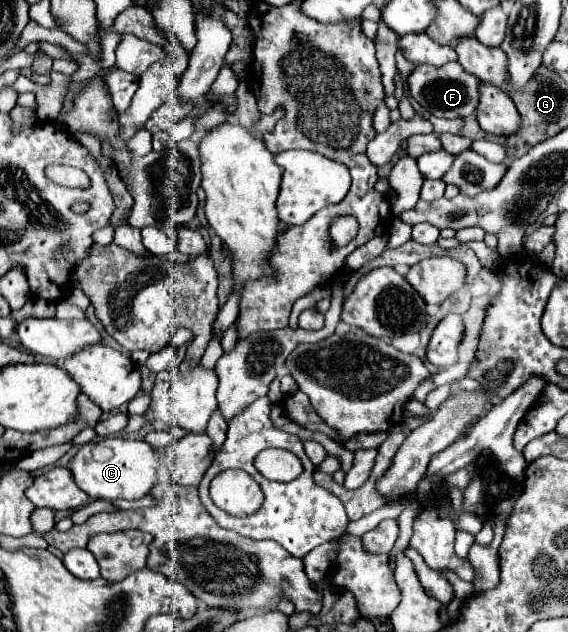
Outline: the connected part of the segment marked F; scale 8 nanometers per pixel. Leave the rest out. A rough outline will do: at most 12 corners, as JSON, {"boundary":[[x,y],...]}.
{"boundary":[[460,62],[416,66],[410,96],[438,118],[468,118],[480,78]]}

